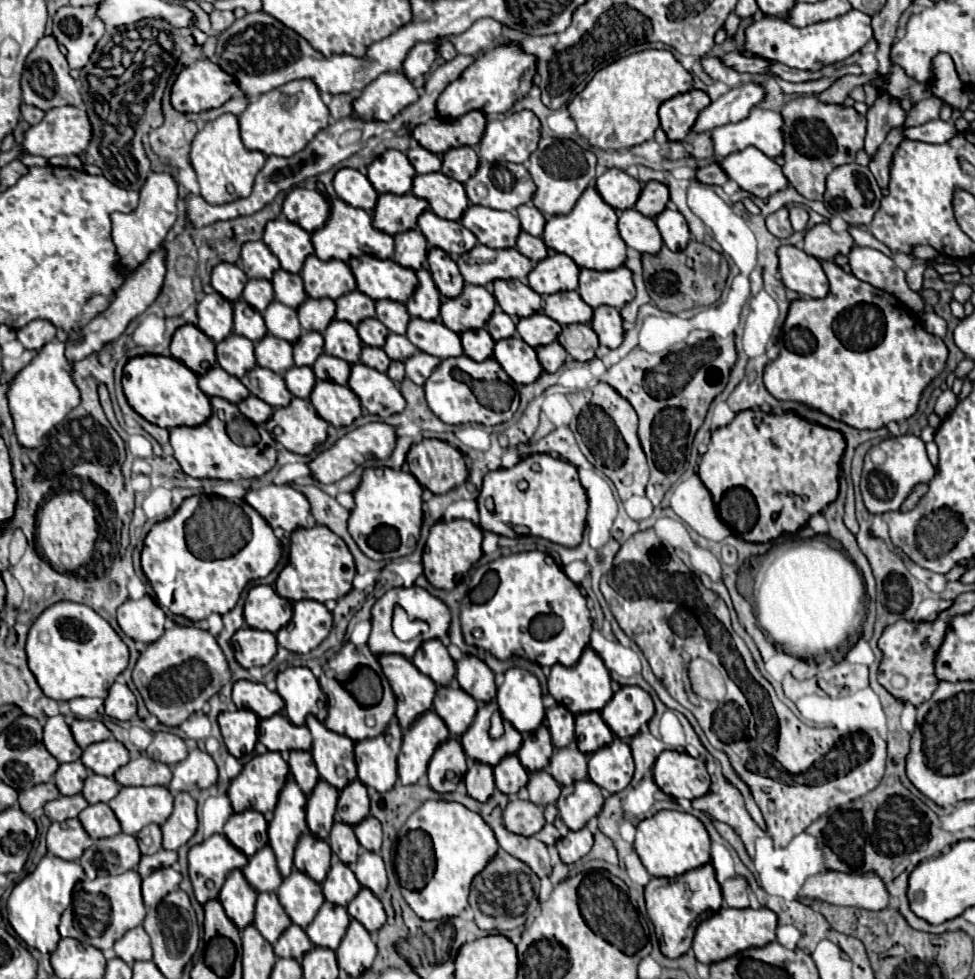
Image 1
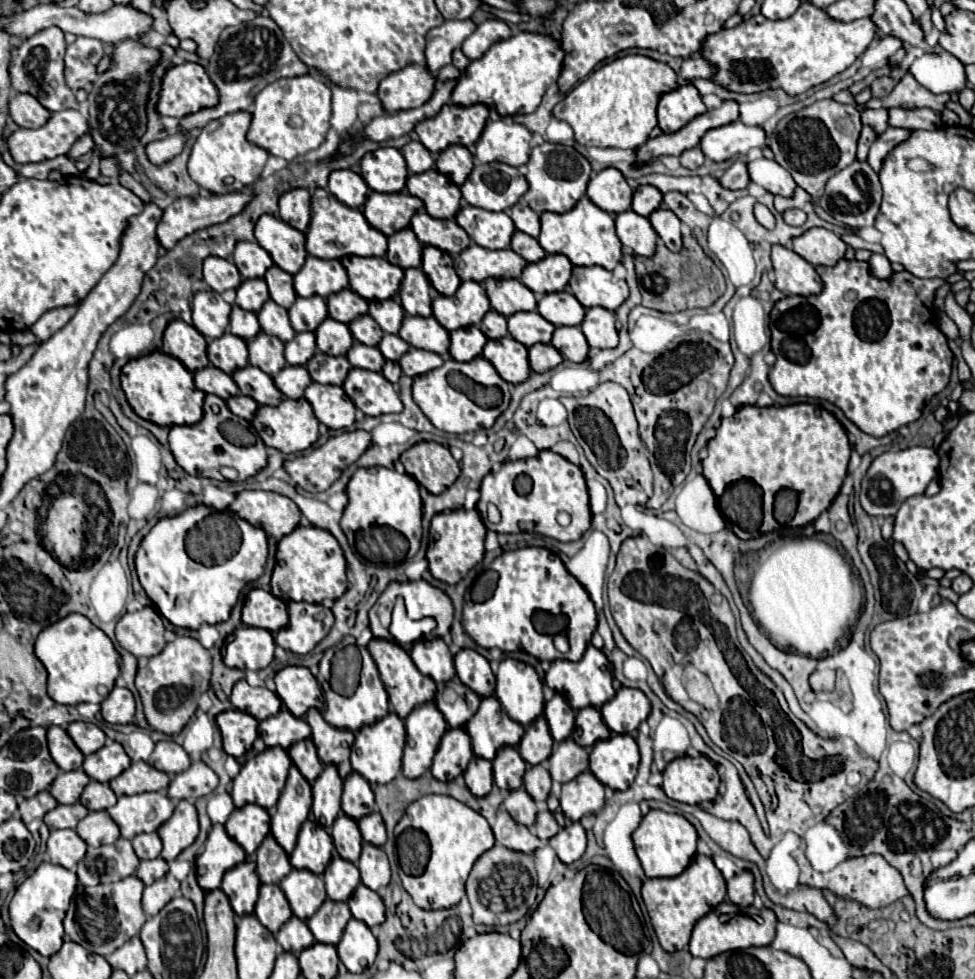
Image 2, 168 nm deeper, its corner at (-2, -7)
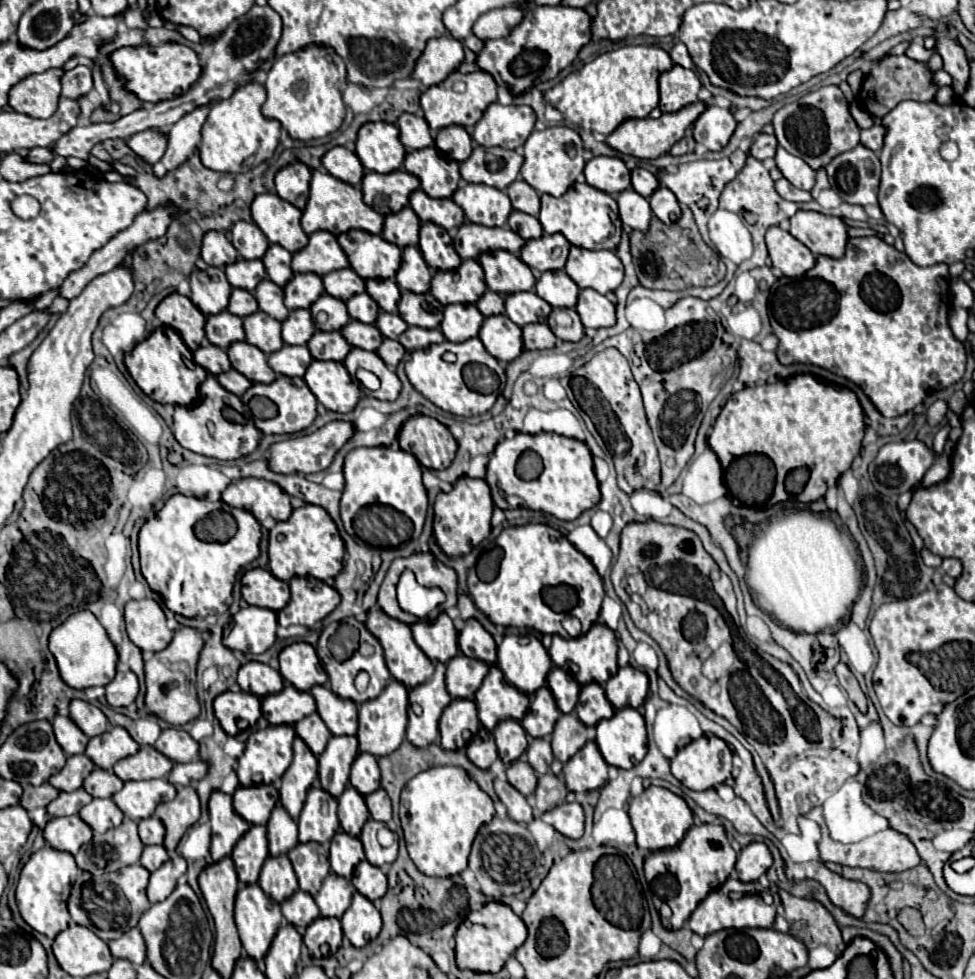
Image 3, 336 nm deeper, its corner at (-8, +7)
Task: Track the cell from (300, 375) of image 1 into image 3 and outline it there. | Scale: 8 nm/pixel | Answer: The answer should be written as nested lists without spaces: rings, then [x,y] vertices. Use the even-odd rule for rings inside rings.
[[[284,344],[282,350],[276,350],[268,356],[268,366],[282,376],[304,376],[306,366],[312,362],[308,346],[290,346]]]

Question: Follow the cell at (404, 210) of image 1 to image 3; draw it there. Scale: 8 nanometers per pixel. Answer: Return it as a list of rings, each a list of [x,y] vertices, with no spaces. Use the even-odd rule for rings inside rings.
[[[394,170],[390,174],[366,172],[362,178],[364,202],[382,216],[402,210],[408,204],[408,196],[418,188],[418,178],[406,170]]]

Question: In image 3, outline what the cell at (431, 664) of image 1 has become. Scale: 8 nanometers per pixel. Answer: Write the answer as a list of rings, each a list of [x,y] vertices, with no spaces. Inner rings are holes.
[[[446,612],[434,620],[412,624],[416,644],[432,662],[448,662],[458,654],[458,632]]]

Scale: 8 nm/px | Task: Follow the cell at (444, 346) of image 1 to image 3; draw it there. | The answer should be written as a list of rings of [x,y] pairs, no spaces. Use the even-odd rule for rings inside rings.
[[[402,292],[398,300],[398,312],[410,326],[438,328],[442,322],[442,304],[430,294]]]

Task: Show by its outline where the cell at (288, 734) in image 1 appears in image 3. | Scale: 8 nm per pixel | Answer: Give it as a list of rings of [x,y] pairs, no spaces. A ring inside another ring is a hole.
[[[286,684],[280,692],[262,698],[262,714],[270,724],[294,726],[304,716],[316,712],[316,702],[310,692],[302,692]]]

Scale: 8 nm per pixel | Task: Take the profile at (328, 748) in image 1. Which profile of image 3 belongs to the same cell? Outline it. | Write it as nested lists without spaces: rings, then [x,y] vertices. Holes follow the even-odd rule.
[[[312,686],[310,694],[316,698],[318,714],[322,716],[328,730],[336,736],[356,734],[358,708],[354,702],[338,698],[328,686]]]

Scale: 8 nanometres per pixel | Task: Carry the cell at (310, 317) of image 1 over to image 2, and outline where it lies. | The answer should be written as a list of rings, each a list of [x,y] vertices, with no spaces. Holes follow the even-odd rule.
[[[320,296],[296,298],[288,314],[290,314],[290,324],[296,332],[308,332],[308,330],[314,332],[328,318],[328,306],[326,300]]]

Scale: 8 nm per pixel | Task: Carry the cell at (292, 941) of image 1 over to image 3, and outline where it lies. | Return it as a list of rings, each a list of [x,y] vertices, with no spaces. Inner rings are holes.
[[[296,890],[292,896],[288,896],[282,902],[282,916],[290,924],[294,924],[300,934],[304,934],[306,926],[312,924],[320,916],[320,910],[318,910],[318,906],[310,894]]]

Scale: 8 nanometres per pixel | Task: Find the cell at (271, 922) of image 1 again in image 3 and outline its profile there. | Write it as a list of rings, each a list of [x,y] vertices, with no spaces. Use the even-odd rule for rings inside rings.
[[[286,854],[268,856],[260,870],[258,884],[276,902],[282,902],[288,896],[292,896],[298,890],[298,880],[296,880],[296,872],[294,872],[288,856]]]

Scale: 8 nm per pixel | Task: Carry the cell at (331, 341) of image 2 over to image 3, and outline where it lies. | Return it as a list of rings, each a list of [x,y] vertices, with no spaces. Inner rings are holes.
[[[322,294],[312,306],[310,306],[310,314],[314,318],[314,324],[318,330],[324,330],[324,332],[330,332],[330,330],[342,330],[350,316],[348,316],[348,310],[346,310],[346,304],[334,296],[328,296],[328,294]],[[320,312],[326,312],[326,322],[320,324],[318,320],[318,314]]]

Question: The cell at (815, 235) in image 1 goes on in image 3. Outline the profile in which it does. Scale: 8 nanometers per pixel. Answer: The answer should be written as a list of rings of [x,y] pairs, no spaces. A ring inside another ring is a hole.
[[[798,210],[798,214],[790,218],[790,234],[814,256],[824,254],[830,258],[842,258],[848,240],[846,224],[840,218],[804,210]]]

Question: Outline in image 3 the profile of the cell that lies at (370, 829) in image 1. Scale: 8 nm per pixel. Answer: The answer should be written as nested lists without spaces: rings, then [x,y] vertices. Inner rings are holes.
[[[378,788],[374,794],[366,796],[366,806],[370,810],[370,816],[380,822],[388,822],[392,818],[392,804],[386,794],[386,790]]]

